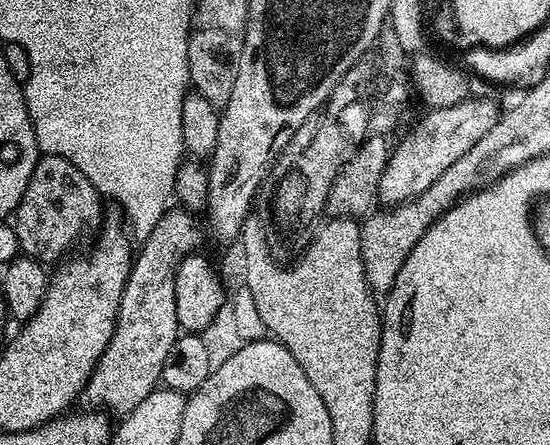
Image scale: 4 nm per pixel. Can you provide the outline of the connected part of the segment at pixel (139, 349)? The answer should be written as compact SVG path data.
M168 210L164 212L163 216L160 217L159 221L155 226L153 226L153 234L149 234L147 241L142 243L140 250L138 249L137 257L131 266L131 273L127 279L127 285L125 290L121 294L121 302L119 303L119 314L115 318L115 332L111 336L111 341L109 346L103 352L103 357L100 358L99 363L95 366L95 371L91 374L91 379L87 381L87 386L85 389L85 400L87 396L88 405L91 406L106 406L108 409L116 408L121 414L128 414L133 411L138 404L145 402L145 398L149 398L149 394L154 392L156 388L160 387L161 377L163 374L163 367L165 366L165 358L169 358L169 350L173 350L176 340L179 339L181 335L181 329L179 327L179 319L177 318L177 298L175 297L175 272L181 266L181 262L186 256L192 255L196 251L195 248L199 244L199 232L197 229L191 225L191 220L183 212L174 212L174 210Z

